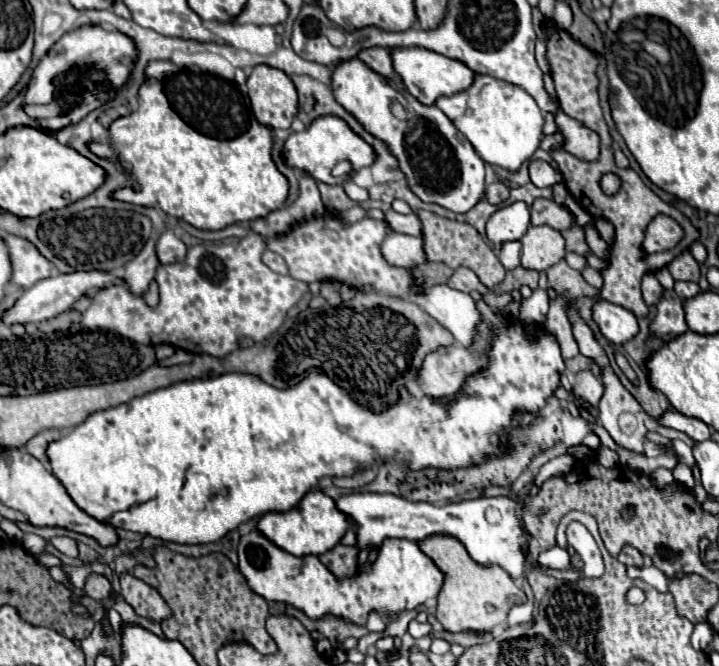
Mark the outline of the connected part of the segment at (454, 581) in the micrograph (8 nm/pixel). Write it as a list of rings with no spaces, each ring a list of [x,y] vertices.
[[[434,534],[418,542],[420,550],[438,566],[444,574],[444,584],[438,594],[436,618],[448,632],[490,632],[502,624],[514,604],[526,602],[526,594],[514,584],[514,580],[496,564],[478,564],[470,558],[466,548],[452,536]]]

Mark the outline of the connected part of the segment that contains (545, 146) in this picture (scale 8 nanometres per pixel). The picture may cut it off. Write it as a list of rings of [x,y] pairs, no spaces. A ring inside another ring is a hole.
[[[556,130],[552,136],[546,136],[546,138],[542,140],[540,148],[542,148],[544,152],[548,152],[548,154],[552,154],[552,152],[556,152],[556,150],[562,150],[562,148],[564,148],[564,136],[562,136],[562,132]]]

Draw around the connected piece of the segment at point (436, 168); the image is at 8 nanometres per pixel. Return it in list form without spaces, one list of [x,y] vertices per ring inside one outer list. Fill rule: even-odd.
[[[354,58],[334,68],[332,90],[336,100],[378,140],[382,140],[390,154],[398,160],[408,188],[422,200],[438,204],[456,214],[464,214],[474,208],[486,196],[486,164],[476,154],[472,144],[454,128],[448,116],[438,106],[424,106],[408,90],[380,78],[380,74],[368,70],[364,62]],[[400,102],[406,110],[406,118],[398,120],[392,112],[392,104]]]

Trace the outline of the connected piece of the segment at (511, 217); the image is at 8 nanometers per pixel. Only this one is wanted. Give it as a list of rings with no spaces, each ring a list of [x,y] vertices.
[[[524,202],[508,204],[504,208],[498,208],[488,224],[486,224],[486,236],[490,246],[498,252],[502,244],[520,240],[530,226],[530,210],[524,206]]]

